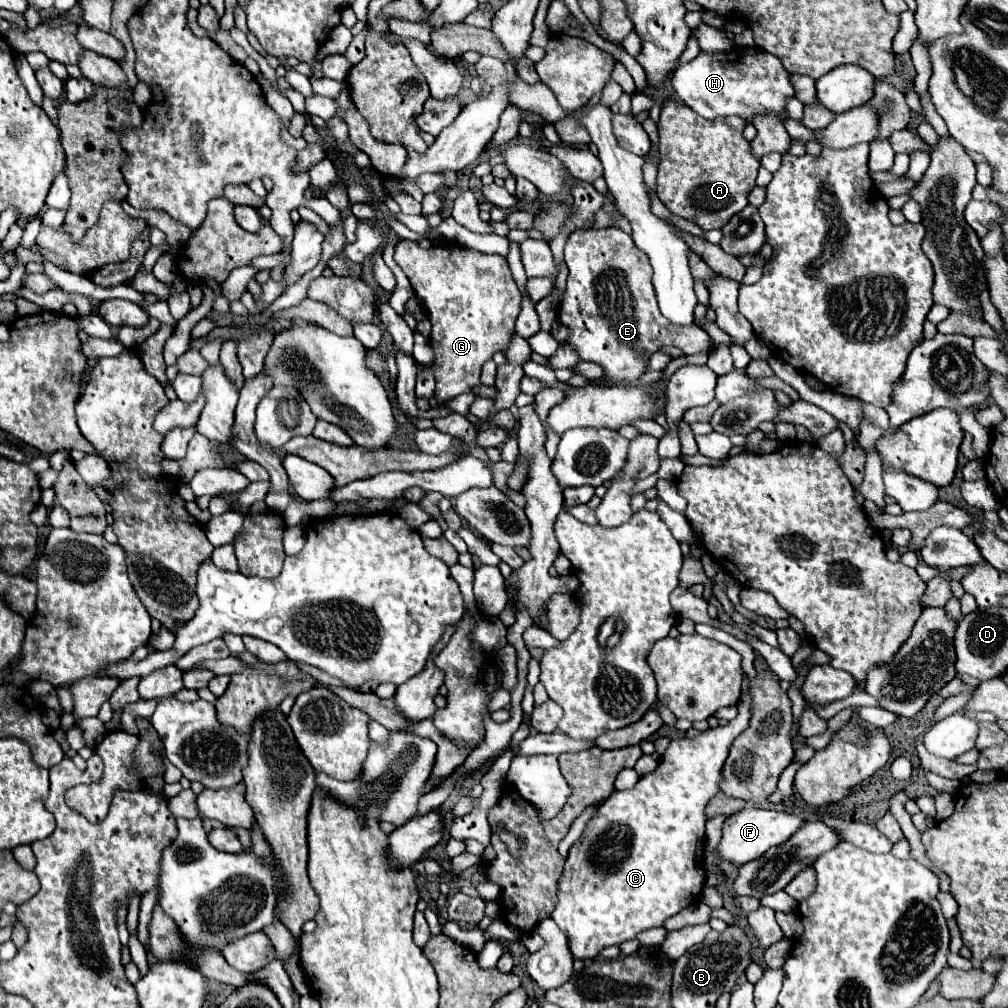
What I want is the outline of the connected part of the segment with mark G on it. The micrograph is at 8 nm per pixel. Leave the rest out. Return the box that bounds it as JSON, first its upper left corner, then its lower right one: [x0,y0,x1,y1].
[394,240,522,402]

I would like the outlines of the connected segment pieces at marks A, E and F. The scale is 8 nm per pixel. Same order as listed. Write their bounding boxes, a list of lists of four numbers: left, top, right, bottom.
[[656,100,760,230],[558,228,710,380],[718,808,802,866]]

